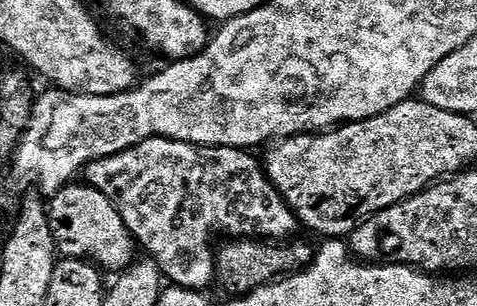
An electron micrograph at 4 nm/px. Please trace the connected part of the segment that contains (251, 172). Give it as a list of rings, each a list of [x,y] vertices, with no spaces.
[[[148,139],[121,153],[96,159],[85,168],[83,179],[86,184],[112,196],[127,229],[157,260],[170,284],[205,289],[209,282],[218,278],[213,238],[220,231],[233,239],[266,241],[285,241],[298,234],[297,214],[265,174],[262,160],[253,155],[256,154],[240,147],[200,147],[174,139]]]

